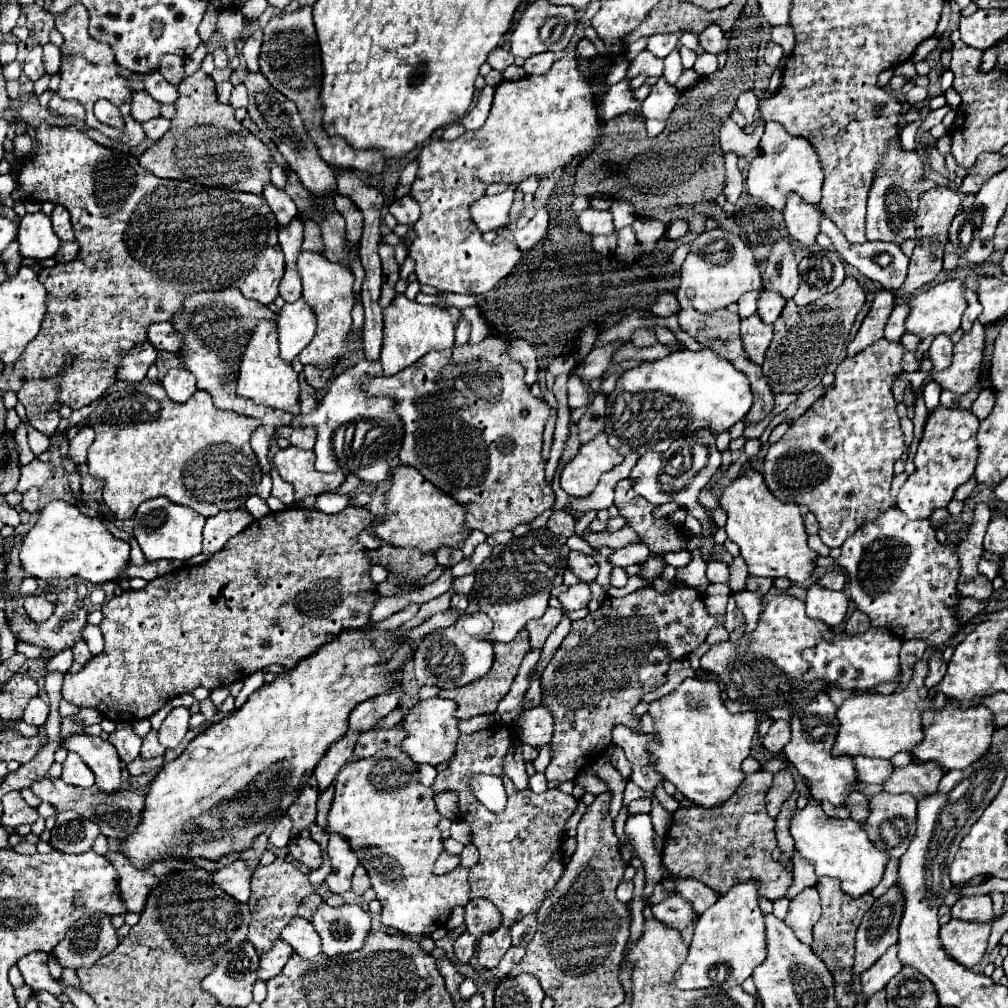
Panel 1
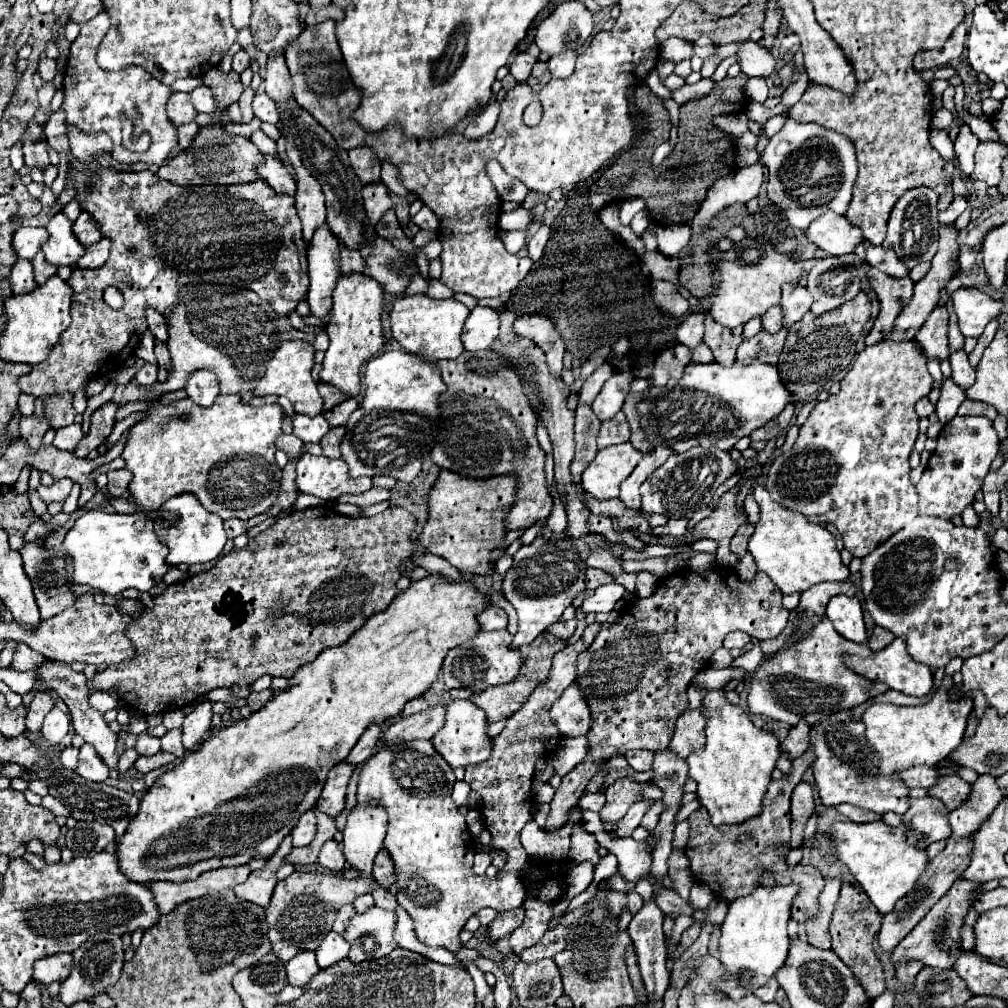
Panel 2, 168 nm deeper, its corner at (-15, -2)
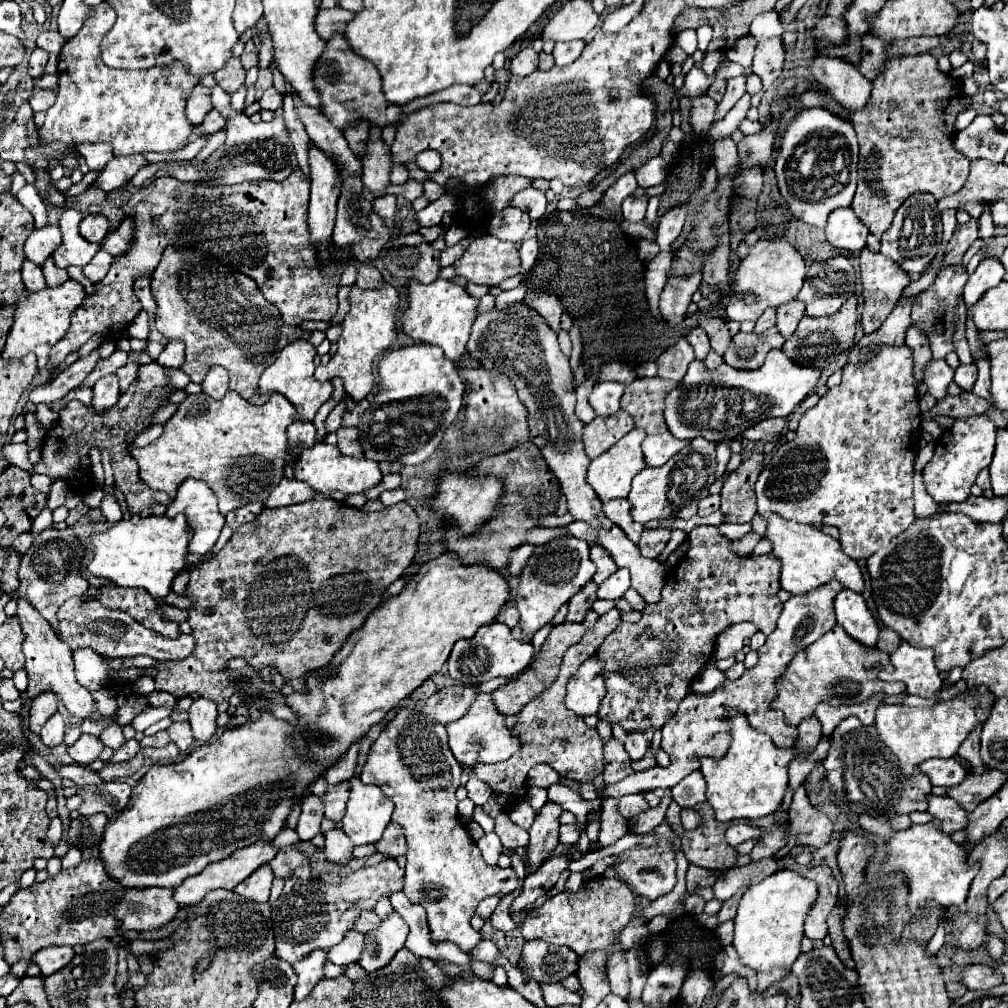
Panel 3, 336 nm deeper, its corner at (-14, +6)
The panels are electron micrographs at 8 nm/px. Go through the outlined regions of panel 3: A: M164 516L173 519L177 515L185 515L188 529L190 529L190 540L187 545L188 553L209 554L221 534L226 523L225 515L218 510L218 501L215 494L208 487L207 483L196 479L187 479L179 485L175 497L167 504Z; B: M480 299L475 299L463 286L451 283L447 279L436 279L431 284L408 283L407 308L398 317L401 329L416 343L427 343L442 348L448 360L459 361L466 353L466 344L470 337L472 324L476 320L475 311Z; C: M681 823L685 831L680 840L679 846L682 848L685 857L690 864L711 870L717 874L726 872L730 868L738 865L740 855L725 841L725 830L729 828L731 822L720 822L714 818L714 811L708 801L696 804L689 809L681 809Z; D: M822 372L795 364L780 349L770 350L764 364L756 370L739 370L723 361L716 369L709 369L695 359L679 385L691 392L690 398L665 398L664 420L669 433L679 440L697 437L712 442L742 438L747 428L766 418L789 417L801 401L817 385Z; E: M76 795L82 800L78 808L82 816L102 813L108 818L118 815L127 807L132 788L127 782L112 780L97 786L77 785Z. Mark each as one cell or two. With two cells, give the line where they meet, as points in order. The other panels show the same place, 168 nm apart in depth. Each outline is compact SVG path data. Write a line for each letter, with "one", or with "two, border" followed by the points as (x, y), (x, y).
A: one
B: one
C: two, border (691, 808), (702, 818), (695, 827), (685, 829)
D: one
E: one

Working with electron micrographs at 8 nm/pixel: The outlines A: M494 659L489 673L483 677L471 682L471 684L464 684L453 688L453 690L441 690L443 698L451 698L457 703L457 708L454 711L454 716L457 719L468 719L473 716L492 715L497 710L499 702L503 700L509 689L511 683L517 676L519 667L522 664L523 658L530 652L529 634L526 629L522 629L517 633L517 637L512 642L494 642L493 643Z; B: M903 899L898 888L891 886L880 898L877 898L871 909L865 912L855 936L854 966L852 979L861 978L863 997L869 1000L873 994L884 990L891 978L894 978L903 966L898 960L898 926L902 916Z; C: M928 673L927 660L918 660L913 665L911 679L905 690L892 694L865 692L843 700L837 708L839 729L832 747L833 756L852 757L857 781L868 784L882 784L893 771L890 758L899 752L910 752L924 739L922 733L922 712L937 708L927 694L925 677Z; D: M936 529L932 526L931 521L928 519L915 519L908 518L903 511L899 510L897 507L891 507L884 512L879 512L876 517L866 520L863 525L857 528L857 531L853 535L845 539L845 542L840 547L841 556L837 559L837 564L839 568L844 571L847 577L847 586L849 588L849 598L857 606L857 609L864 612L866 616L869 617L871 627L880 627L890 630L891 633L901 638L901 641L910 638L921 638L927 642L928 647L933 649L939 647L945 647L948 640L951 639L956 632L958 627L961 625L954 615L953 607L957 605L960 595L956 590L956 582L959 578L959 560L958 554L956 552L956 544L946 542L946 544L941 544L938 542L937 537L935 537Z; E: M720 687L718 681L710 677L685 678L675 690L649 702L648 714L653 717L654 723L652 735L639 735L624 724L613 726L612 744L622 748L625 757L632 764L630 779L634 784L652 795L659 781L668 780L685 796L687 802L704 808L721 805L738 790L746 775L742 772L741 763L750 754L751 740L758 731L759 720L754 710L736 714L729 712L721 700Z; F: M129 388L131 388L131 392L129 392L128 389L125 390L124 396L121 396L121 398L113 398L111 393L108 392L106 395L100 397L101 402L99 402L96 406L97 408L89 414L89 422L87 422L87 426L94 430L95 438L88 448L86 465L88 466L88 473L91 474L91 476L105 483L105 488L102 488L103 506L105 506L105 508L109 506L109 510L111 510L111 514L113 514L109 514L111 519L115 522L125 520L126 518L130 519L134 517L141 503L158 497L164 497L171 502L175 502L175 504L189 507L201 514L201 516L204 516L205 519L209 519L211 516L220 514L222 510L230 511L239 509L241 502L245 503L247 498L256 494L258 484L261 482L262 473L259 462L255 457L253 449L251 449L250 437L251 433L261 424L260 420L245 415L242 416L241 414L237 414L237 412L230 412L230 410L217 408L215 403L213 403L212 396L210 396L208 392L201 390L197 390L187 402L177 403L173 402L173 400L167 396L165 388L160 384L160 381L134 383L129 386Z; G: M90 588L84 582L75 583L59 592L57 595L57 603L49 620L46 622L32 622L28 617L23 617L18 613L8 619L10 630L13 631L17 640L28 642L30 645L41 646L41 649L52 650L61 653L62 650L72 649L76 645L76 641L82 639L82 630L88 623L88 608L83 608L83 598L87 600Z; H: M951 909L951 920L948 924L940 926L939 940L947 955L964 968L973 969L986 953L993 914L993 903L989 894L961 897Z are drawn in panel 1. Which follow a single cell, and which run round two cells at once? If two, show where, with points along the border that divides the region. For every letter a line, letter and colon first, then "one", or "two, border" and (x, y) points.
A: one
B: two, border (895, 945), (891, 945), (860, 977)
C: two, border (852, 757), (854, 755), (865, 755), (889, 759)
D: one
E: two, border (652, 735), (646, 743), (646, 749), (651, 758), (652, 767), (663, 779)
F: one
G: one
H: two, border (952, 917), (963, 921), (990, 923)

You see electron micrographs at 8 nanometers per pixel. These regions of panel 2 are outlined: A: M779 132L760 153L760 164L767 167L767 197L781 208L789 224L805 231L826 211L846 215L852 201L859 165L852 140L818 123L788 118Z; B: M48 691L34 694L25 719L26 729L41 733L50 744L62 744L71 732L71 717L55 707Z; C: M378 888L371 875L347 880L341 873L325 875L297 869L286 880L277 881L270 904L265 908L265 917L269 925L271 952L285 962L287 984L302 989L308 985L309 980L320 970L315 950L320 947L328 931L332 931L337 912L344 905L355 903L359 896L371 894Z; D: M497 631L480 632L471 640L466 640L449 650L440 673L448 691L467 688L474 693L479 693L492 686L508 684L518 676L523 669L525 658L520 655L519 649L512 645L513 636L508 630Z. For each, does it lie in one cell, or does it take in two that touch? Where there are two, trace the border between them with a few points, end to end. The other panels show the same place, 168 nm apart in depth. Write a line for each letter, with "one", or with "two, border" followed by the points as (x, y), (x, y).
A: one
B: two, border (54, 707), (43, 717), (41, 732)
C: two, border (314, 951), (299, 951), (285, 963)
D: one

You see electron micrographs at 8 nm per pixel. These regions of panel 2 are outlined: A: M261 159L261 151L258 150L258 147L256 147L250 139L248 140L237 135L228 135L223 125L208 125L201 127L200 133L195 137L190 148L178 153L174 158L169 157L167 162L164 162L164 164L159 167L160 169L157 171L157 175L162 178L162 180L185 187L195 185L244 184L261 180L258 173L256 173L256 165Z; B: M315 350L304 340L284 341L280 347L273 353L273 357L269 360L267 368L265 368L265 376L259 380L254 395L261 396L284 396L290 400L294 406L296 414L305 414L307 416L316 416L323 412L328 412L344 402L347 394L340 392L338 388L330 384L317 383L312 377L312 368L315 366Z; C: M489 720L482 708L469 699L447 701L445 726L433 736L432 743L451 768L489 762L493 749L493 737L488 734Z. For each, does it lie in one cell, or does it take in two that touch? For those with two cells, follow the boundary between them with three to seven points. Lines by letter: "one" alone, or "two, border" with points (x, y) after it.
A: one
B: two, border (319, 383), (317, 389), (323, 400), (323, 411)
C: one

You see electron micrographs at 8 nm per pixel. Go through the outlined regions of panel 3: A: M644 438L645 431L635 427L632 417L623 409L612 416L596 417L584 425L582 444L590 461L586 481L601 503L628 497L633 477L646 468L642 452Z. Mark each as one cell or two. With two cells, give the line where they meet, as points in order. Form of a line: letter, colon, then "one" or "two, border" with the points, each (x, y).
A: two, border (635, 427), (607, 449), (589, 460)

